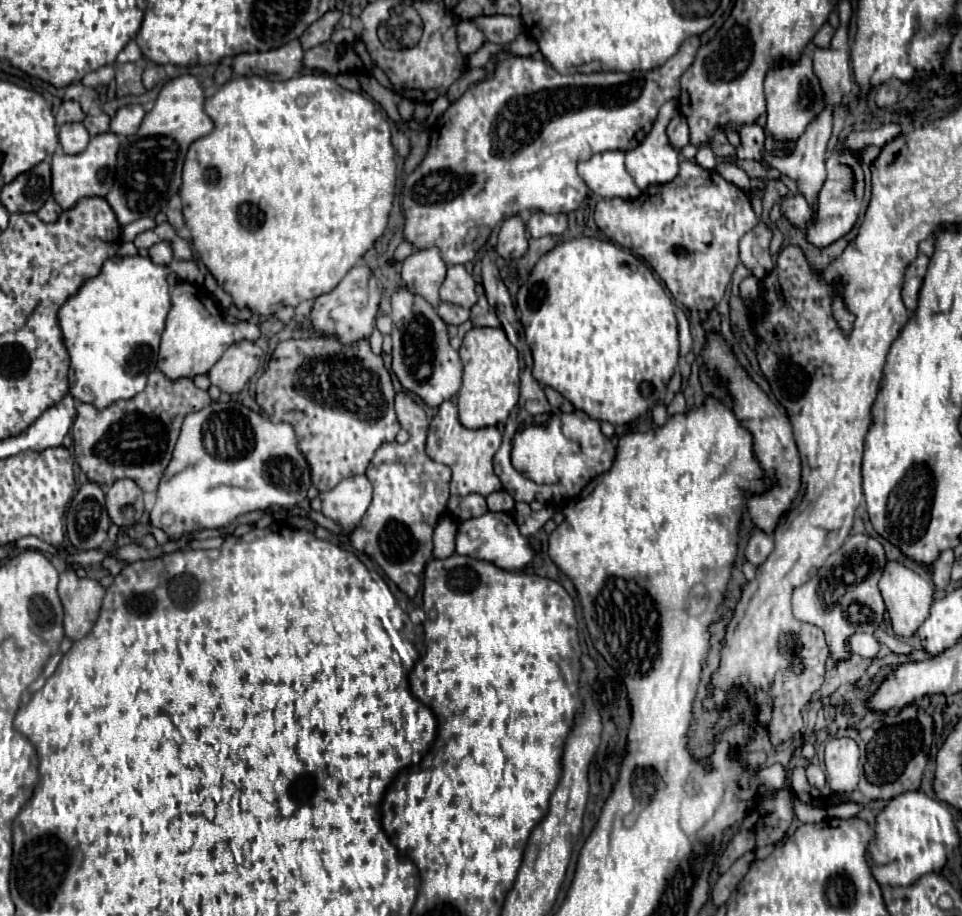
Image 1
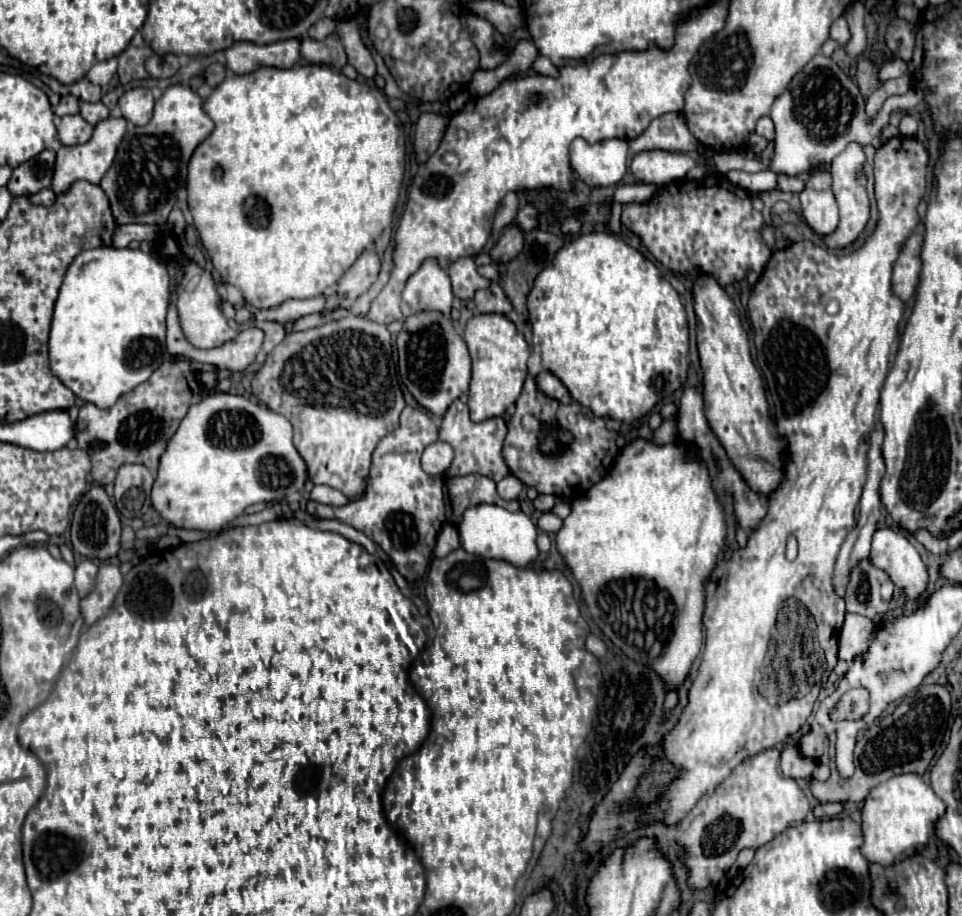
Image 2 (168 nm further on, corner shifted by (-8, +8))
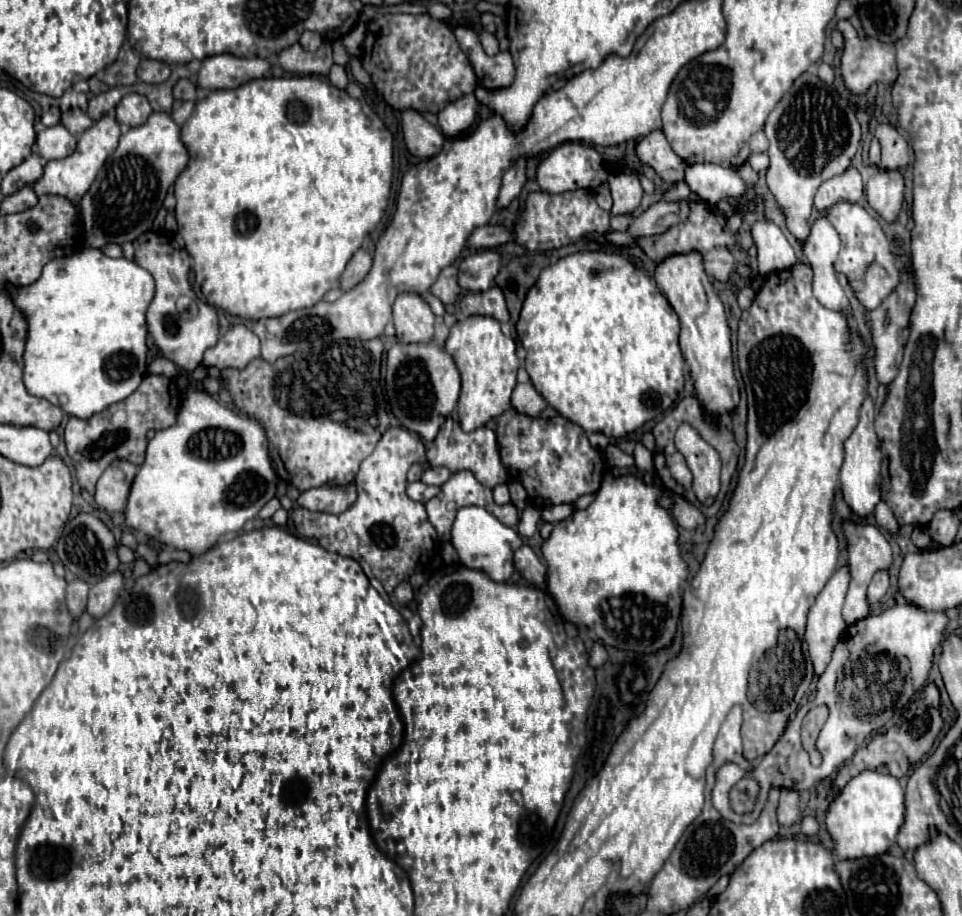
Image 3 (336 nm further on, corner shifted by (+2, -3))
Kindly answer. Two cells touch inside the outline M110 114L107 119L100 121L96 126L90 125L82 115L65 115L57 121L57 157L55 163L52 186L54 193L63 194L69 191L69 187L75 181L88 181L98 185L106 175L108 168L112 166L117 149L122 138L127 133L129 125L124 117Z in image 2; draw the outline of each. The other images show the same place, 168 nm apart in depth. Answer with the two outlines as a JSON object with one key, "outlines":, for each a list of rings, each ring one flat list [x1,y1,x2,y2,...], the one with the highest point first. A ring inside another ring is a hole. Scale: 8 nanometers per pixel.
{"outlines":[[[79,114,65,115,57,121,57,141,61,146,87,143,93,132,94,126]],[[110,114,107,119,97,123,97,125,94,126,91,139,89,139,87,143,69,146,58,145,58,147,56,147,57,157,51,186,54,193,63,194,64,192,68,192,69,187,72,187,75,181,84,180,96,185,101,183,108,168,110,168,114,162,122,138,129,129,129,125,124,117,120,115,116,117,117,119,114,119,114,114]]]}

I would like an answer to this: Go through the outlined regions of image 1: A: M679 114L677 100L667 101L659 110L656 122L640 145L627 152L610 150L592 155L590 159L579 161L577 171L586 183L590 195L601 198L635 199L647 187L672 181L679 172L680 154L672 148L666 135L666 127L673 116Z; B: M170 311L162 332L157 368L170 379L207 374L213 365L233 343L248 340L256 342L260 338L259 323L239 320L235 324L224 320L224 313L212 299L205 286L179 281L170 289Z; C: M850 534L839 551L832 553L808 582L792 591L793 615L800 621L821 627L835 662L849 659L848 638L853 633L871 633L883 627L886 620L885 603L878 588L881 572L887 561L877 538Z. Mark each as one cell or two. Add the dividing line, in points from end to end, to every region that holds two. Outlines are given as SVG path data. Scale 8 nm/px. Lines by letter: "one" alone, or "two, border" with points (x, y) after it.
A: two, border (625, 152), (625, 170), (641, 190)
B: one
C: one

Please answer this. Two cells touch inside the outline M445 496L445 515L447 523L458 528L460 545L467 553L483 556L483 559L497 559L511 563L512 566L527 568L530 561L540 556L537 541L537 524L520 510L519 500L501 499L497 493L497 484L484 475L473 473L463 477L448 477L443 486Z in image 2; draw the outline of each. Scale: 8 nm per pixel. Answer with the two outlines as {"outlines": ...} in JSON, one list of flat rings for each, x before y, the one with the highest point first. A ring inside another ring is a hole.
{"outlines":[[[476,473,463,477,448,477,443,486,443,493,446,520,454,527,459,526,468,508,481,503,499,505,513,512,521,508,518,499,505,500,498,496,494,480]],[[481,503,464,512,461,523,457,526,460,545,467,553,483,556,483,559,497,559,511,563,512,566,527,568,530,561,540,556,537,541,537,524,523,511,509,511,499,505]]]}

